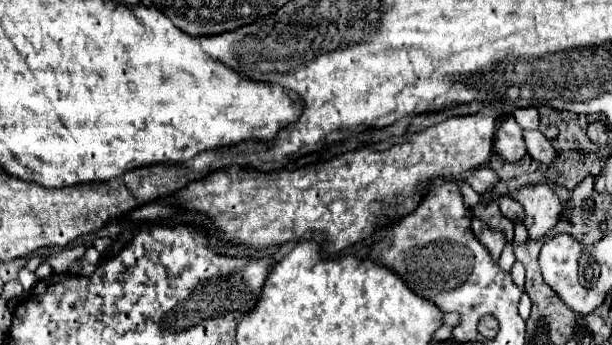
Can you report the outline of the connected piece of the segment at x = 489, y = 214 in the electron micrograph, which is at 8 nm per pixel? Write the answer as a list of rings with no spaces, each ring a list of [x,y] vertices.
[[[489,201],[487,205],[485,203],[477,203],[473,207],[473,215],[479,217],[481,221],[489,223],[491,227],[499,227],[503,229],[503,233],[507,235],[507,241],[513,241],[513,223],[501,215],[499,207],[497,207],[497,201]]]

